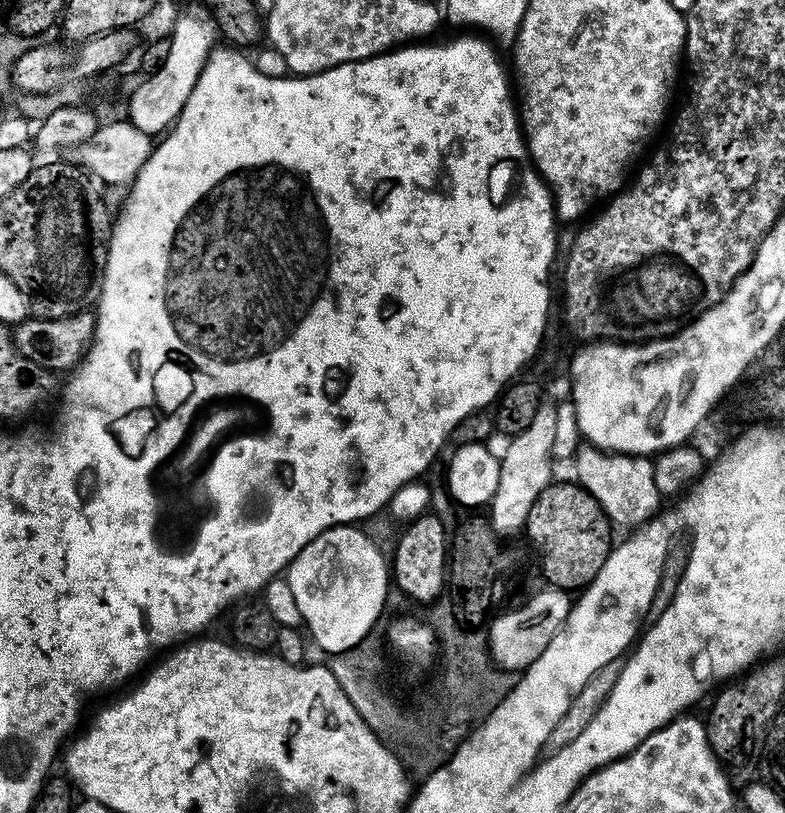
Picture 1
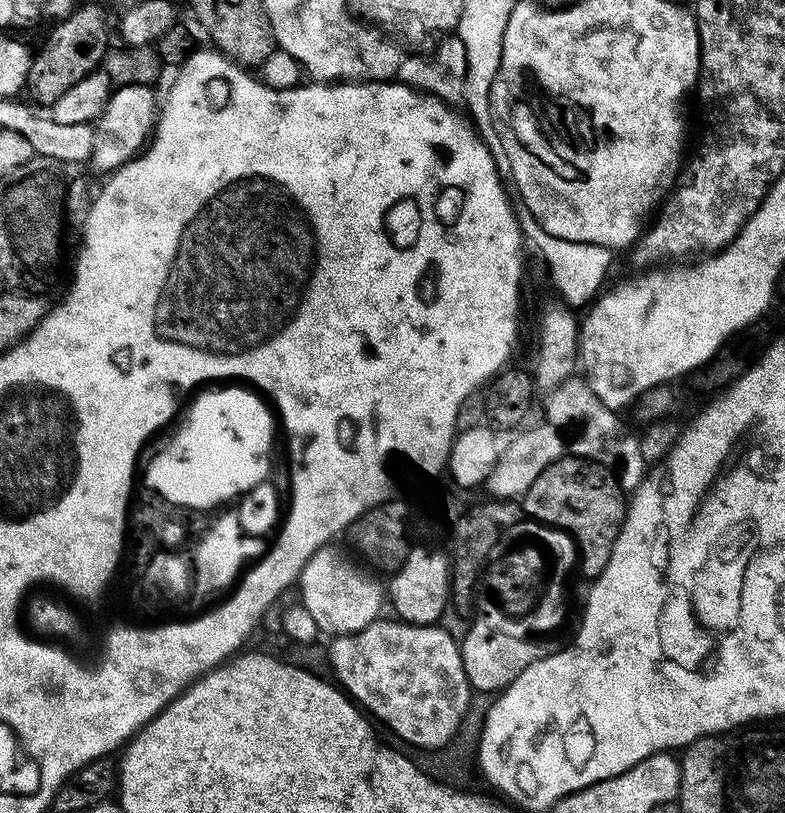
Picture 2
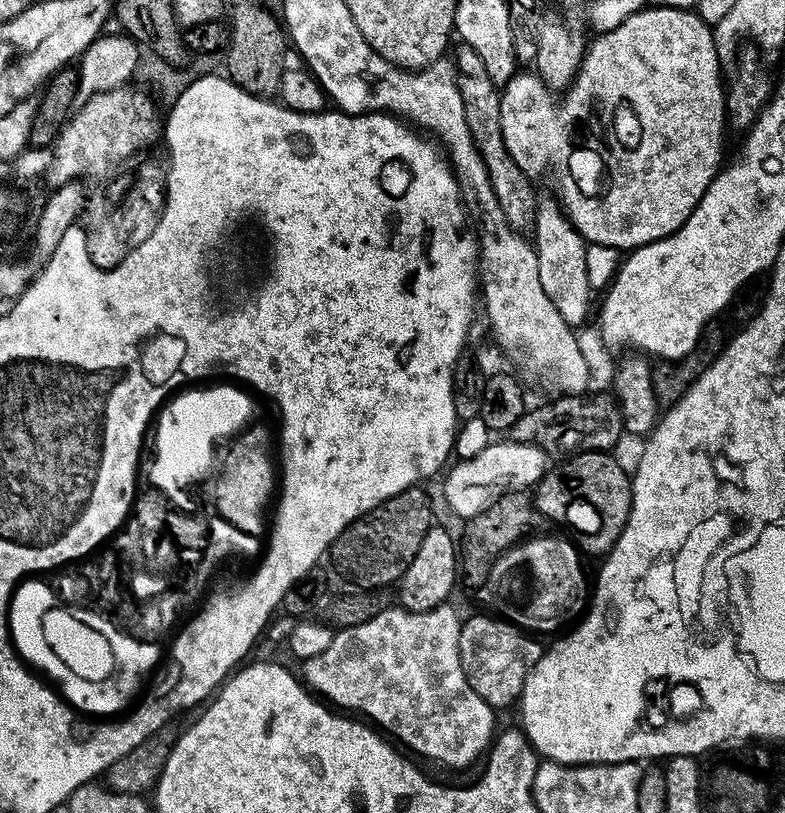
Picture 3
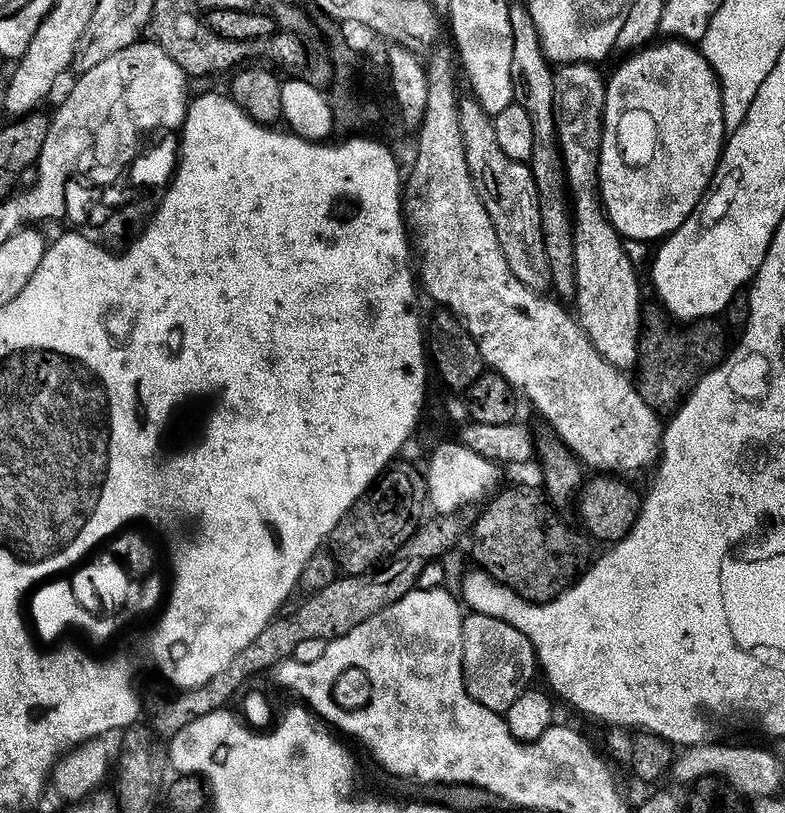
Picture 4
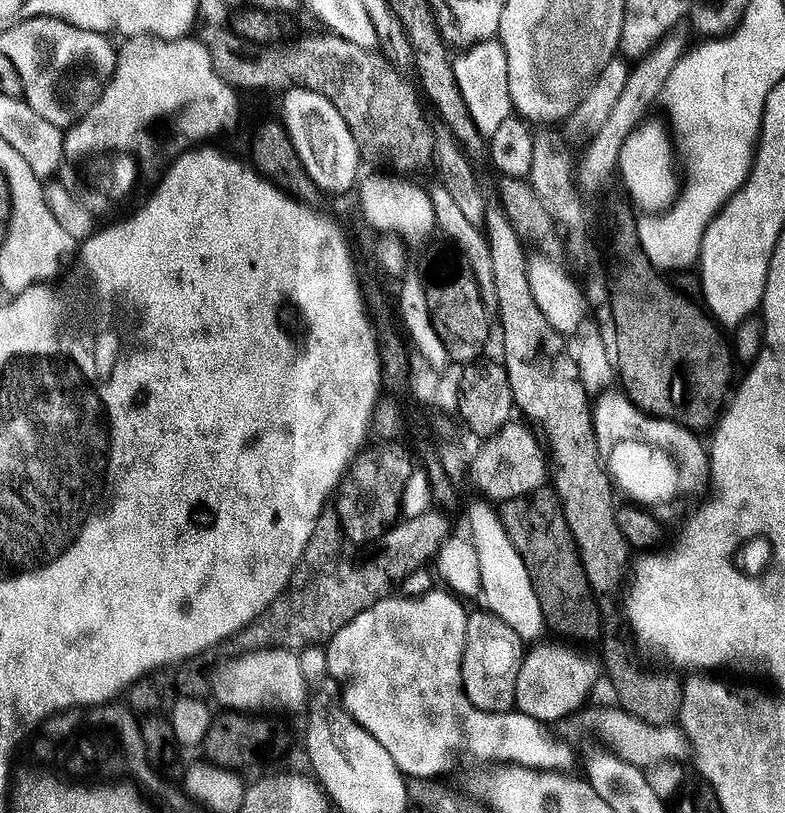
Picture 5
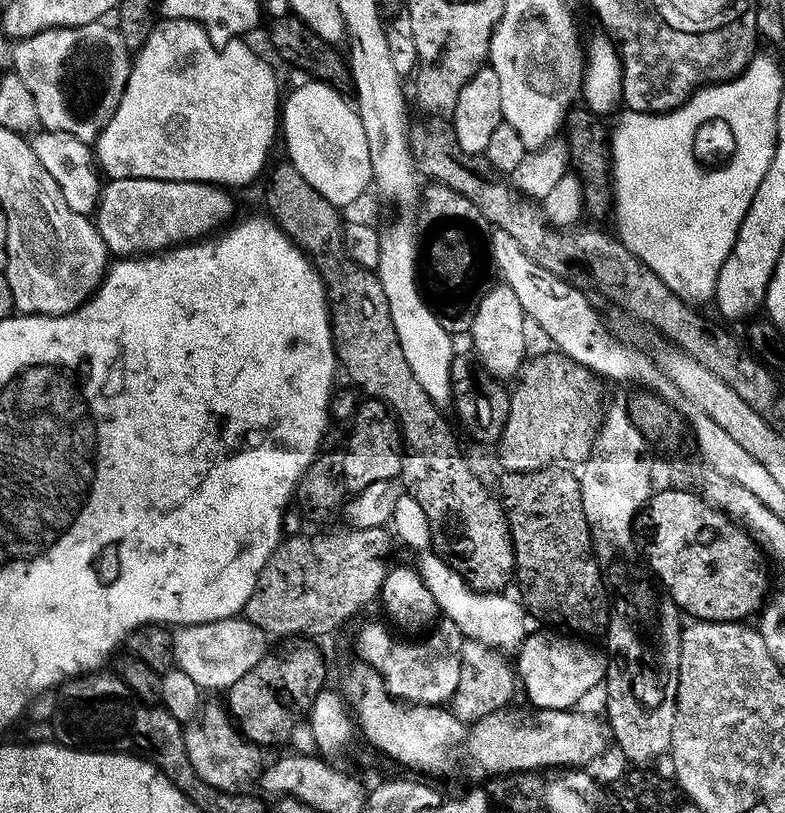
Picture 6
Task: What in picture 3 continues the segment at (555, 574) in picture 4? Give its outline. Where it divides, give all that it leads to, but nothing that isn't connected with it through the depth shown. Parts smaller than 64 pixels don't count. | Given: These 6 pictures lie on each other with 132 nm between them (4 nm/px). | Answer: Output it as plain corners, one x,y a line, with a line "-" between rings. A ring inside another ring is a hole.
507,491
504,495
486,506
481,513
474,514
463,525
464,537
458,540
458,568
462,573
462,584
472,590
479,590
486,582
492,563
506,549
519,544
533,531
538,521
538,513
533,497
527,491

